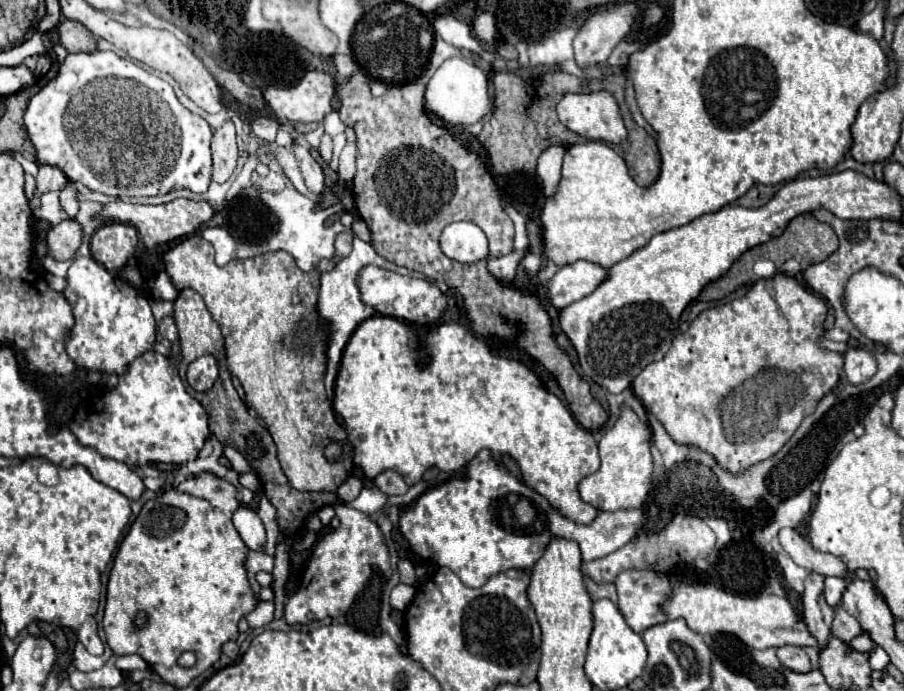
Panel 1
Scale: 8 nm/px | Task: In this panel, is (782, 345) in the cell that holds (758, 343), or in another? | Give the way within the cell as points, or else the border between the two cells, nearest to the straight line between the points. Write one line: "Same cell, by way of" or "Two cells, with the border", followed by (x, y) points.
Same cell, by way of (770, 344)

